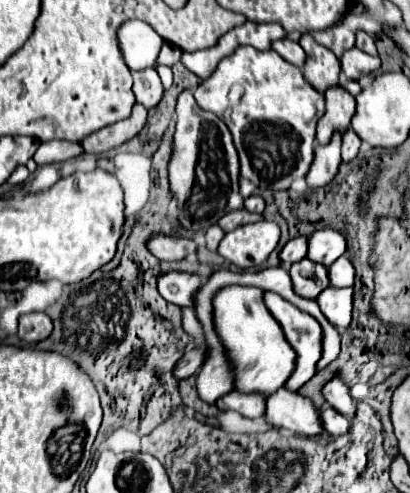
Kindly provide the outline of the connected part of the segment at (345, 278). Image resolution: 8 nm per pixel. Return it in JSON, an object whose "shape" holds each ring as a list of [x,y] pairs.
{"shape":[[[343,255],[329,267],[329,281],[333,287],[353,287],[355,269],[351,261]]]}

